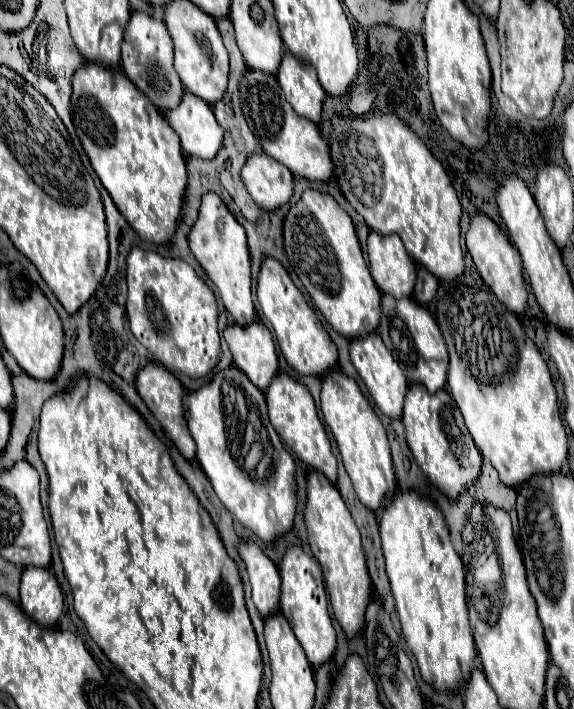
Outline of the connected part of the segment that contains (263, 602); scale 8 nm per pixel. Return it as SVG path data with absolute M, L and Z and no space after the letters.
M243 540L239 544L239 554L247 566L249 582L251 582L251 600L257 606L261 616L271 616L279 608L279 590L281 580L275 564L263 554L263 550Z

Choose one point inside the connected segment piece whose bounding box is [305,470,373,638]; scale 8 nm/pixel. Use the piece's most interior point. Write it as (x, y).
(333, 537)

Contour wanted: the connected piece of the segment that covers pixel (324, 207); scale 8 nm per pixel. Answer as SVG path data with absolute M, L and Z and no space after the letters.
M305 190L285 216L283 226L287 258L309 292L317 310L345 338L373 332L381 318L381 292L363 260L351 216L329 194Z

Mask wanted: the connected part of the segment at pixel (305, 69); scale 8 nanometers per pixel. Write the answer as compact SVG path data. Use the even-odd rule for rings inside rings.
M285 54L277 72L277 82L291 104L291 108L305 116L307 120L313 120L319 124L321 120L321 108L325 100L325 92L317 80L315 70L309 64L299 62L293 54Z

